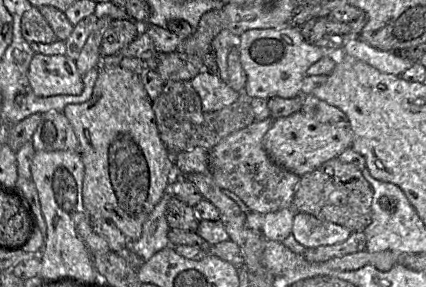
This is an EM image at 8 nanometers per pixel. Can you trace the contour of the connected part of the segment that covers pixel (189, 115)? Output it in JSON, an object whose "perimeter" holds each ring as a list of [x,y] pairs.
{"perimeter":[[[167,81],[160,95],[153,100],[152,108],[162,142],[170,155],[177,155],[195,147],[210,150],[226,136],[253,123],[252,99],[242,92],[231,105],[218,111],[205,112],[202,110],[201,98],[190,81]]]}

